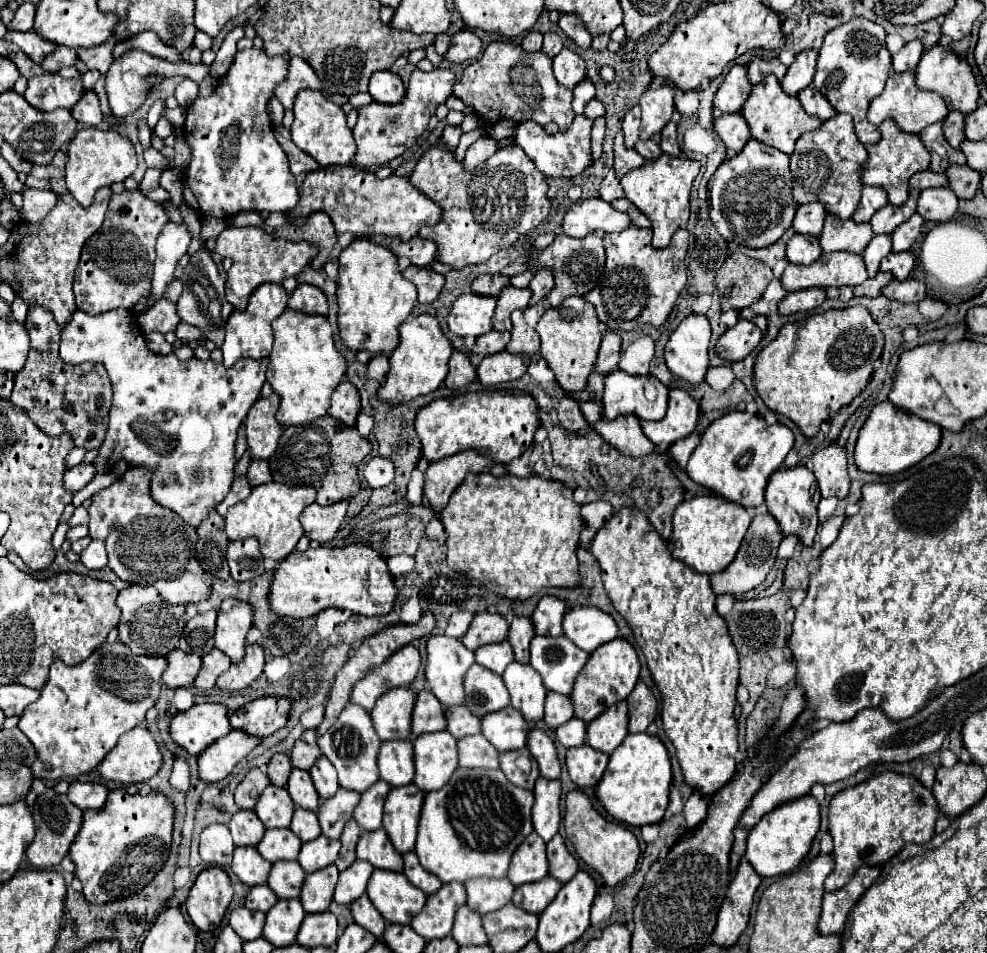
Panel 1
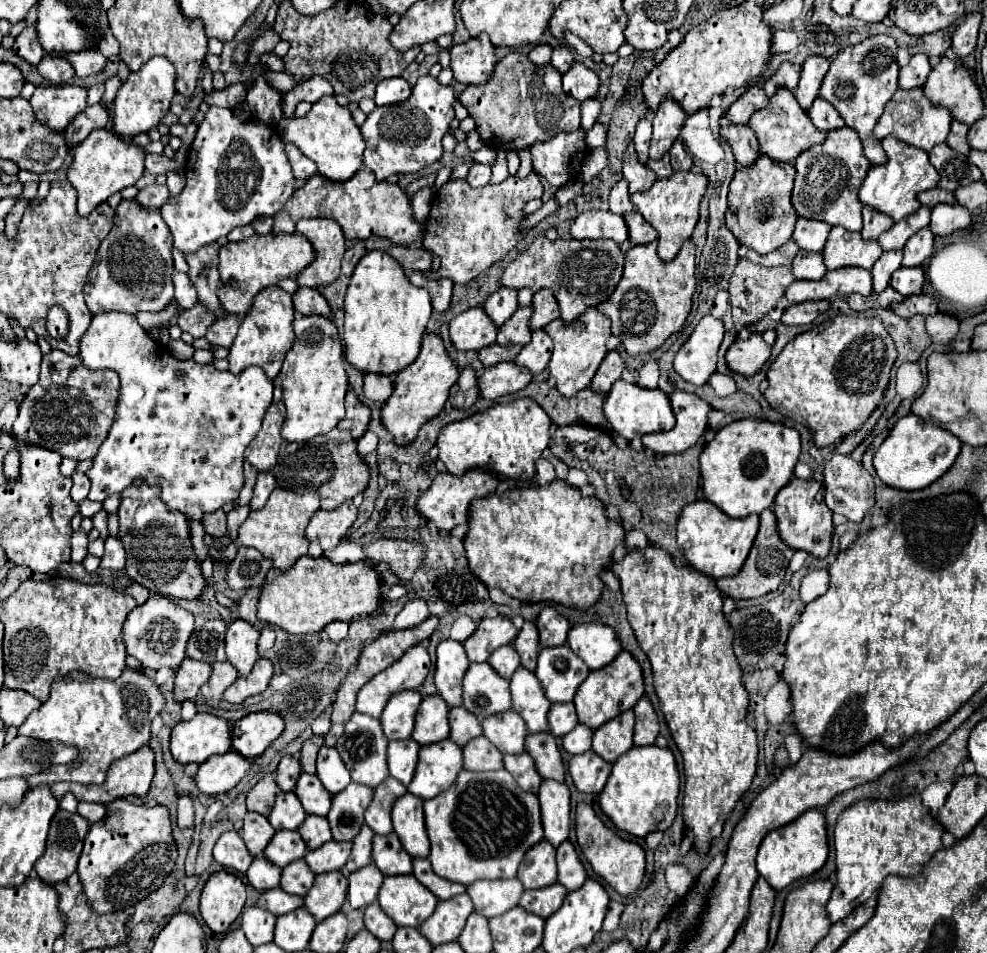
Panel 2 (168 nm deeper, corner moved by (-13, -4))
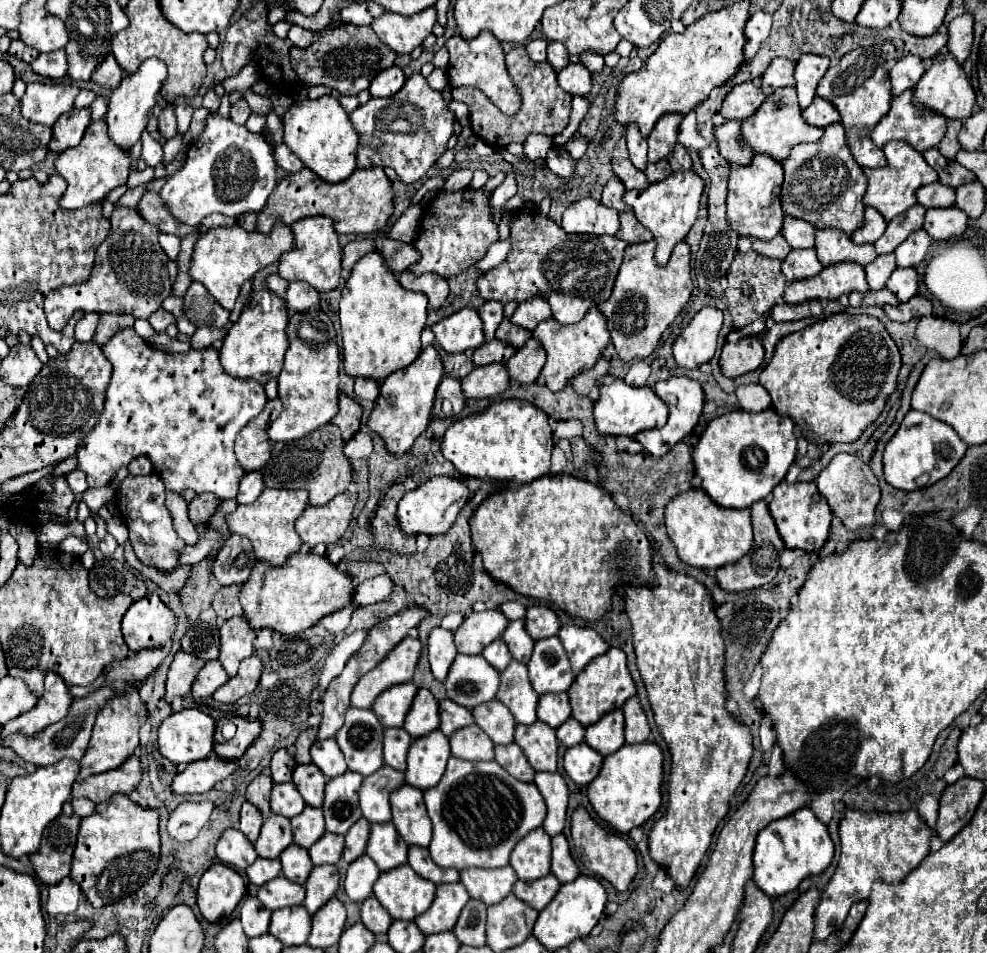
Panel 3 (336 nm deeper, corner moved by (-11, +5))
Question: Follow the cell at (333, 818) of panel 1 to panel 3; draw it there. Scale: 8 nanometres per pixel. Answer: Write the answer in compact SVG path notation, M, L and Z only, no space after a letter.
M346 770L338 778L330 778L326 782L326 794L324 794L324 818L326 818L326 830L334 834L346 834L348 828L362 818L362 810L358 804L358 792L360 792L362 776Z

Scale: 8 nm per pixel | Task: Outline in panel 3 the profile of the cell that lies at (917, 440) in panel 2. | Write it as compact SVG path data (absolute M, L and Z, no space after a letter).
M910 410L906 414L902 426L894 434L894 438L886 444L886 450L884 450L886 482L898 490L910 492L910 490L924 488L924 484L920 484L920 478L924 474L928 474L926 486L932 486L954 470L954 466L962 460L966 448L968 446L960 440L960 436L948 424L944 424L924 412Z

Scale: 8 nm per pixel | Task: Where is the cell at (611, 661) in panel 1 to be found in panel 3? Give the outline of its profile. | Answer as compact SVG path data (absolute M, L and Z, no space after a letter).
M610 648L606 654L598 656L584 668L572 688L568 690L570 696L570 706L572 706L572 718L578 720L582 726L590 726L596 720L600 720L604 714L622 708L622 704L636 694L636 686L632 682L632 676L626 666L626 654L620 648Z

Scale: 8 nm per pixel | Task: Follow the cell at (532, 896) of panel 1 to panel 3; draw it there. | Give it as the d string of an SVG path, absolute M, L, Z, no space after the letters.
M548 874L544 878L538 878L534 882L524 882L518 880L512 888L512 894L518 896L520 900L524 900L528 906L532 906L534 910L542 910L550 904L550 900L556 896L560 888L560 882L554 874Z

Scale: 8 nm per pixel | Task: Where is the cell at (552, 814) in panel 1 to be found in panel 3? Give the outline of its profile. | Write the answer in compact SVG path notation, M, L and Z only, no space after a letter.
M536 772L534 784L546 800L548 814L544 820L544 830L550 836L556 836L564 830L566 810L568 810L568 786L566 780L558 772Z

